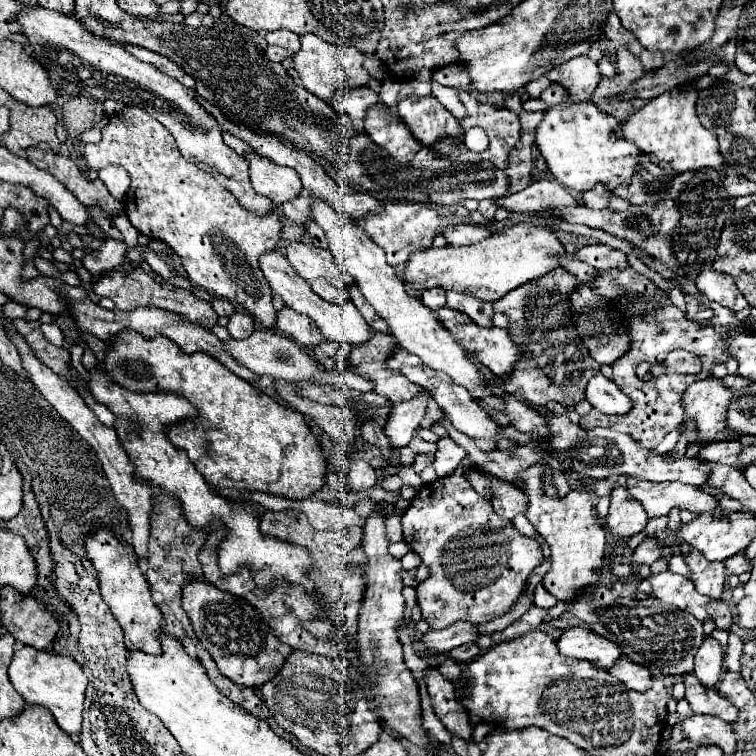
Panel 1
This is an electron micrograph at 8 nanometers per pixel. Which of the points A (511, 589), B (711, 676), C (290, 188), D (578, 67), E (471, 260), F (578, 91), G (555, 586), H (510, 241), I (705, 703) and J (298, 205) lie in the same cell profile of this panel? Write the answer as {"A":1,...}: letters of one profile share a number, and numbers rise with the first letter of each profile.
{"A":1,"B":2,"C":3,"D":4,"E":5,"F":4,"G":6,"H":5,"I":7,"J":8}

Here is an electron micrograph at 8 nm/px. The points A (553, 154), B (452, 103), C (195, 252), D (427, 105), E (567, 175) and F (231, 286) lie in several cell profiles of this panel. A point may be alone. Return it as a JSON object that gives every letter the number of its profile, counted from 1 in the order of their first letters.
{"A":1,"B":2,"C":3,"D":4,"E":1,"F":3}

